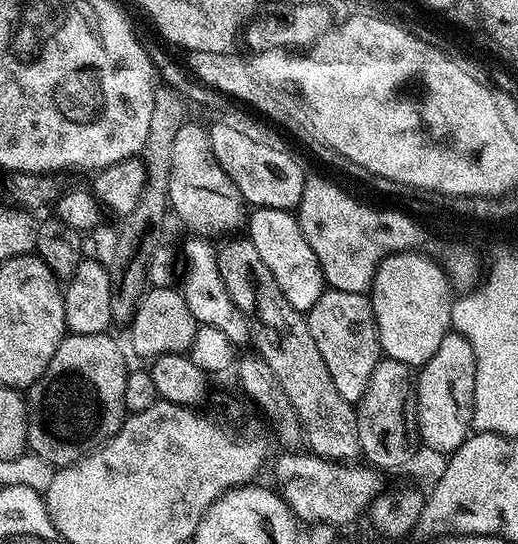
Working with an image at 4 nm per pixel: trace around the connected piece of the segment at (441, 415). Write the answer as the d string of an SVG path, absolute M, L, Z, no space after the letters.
M451 333L416 371L418 438L423 448L449 453L472 434L476 397L476 353L464 336Z

